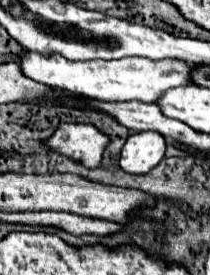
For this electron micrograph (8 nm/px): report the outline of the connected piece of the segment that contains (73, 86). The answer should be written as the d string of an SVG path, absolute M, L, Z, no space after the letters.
M31 50L19 54L19 66L23 74L35 82L41 82L51 88L67 90L77 96L85 98L107 98L107 100L141 100L141 102L155 102L163 90L175 86L191 84L191 66L181 60L149 60L149 58L121 58L121 60L89 60L89 62L75 62L67 60L61 54L43 56Z

